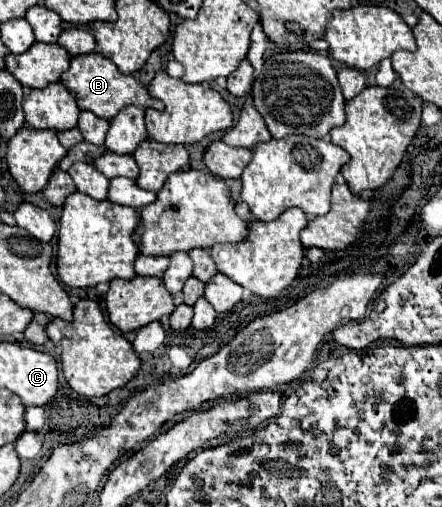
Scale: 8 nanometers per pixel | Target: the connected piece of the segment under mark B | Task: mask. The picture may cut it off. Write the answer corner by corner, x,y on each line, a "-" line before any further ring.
86,54
86,56
74,56
70,60
70,68
62,74
62,84
78,96
78,106
82,110
90,110
100,118
112,120
122,108
126,106
144,106
144,108
154,108
162,110
164,104
148,94
148,90
134,78
122,74
112,60
108,60
102,54

